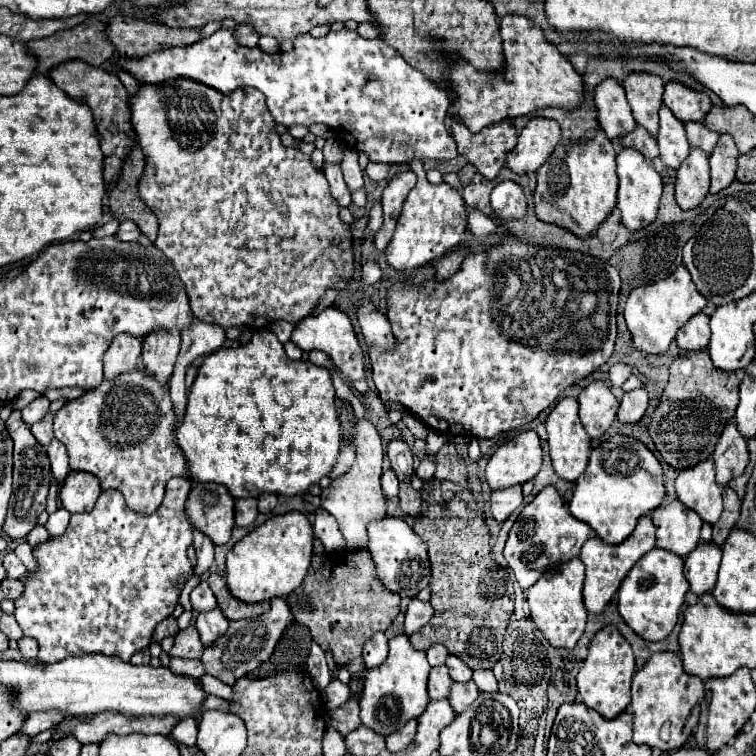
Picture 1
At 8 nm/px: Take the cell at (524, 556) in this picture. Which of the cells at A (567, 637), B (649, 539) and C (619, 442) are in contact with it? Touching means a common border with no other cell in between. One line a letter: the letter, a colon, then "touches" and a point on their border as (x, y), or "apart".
A: touches (550, 569)
B: touches (583, 544)
C: touches (579, 519)

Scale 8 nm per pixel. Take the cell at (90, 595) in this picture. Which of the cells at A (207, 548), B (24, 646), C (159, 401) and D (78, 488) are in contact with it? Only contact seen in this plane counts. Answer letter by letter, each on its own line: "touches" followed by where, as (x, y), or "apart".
A: touches (192, 535)
B: touches (35, 641)
C: touches (156, 509)
D: touches (92, 507)

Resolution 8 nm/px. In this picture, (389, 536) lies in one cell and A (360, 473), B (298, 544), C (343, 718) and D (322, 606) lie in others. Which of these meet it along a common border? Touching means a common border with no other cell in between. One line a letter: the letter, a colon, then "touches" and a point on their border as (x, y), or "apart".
A: touches (367, 529)
B: apart
C: apart
D: touches (379, 577)

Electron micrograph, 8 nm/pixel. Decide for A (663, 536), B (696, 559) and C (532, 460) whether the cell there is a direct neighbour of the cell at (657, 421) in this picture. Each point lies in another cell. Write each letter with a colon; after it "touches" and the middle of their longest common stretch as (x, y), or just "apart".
A: apart
B: apart
C: apart

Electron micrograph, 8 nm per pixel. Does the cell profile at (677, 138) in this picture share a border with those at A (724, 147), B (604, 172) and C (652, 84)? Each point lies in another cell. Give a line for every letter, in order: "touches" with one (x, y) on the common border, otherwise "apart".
A: apart
B: apart
C: touches (658, 120)

